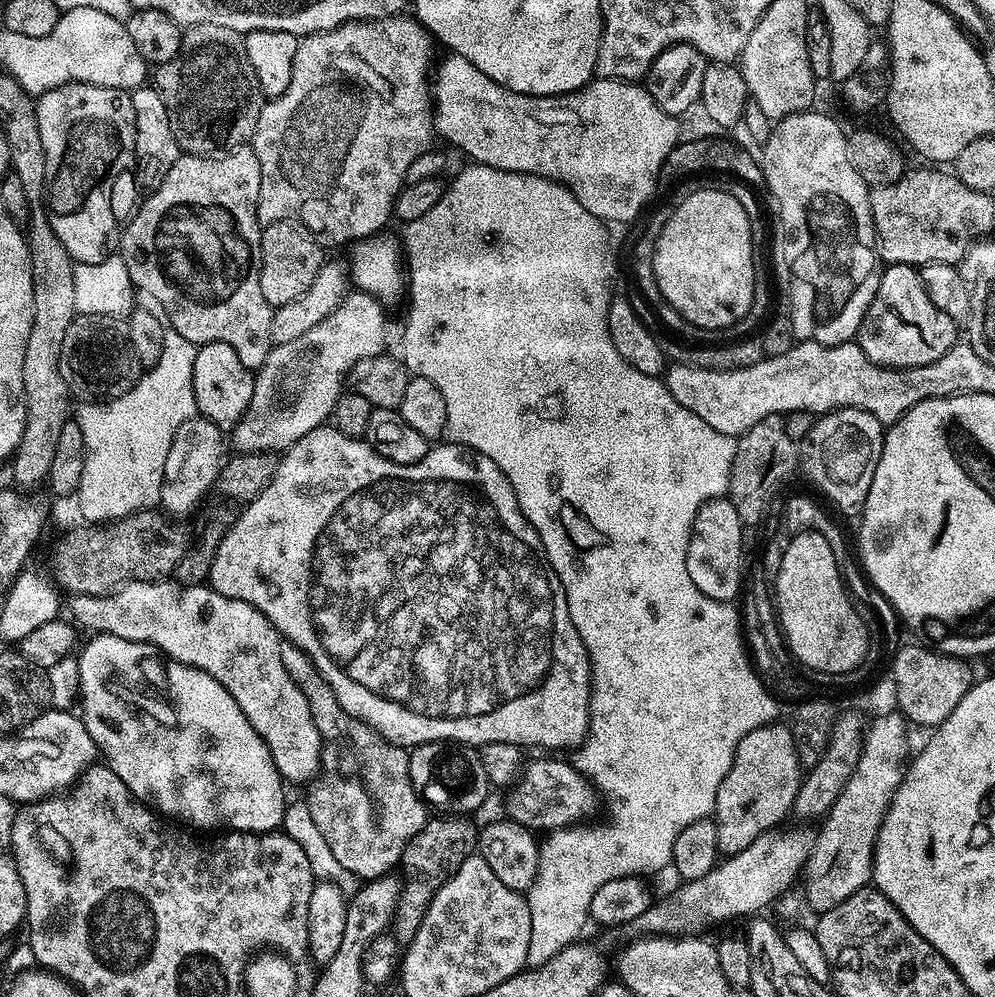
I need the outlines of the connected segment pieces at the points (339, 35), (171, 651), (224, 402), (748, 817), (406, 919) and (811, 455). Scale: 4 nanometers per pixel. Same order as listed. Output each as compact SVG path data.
M408 14L388 16L385 20L353 20L351 24L340 24L336 28L332 28L329 32L315 32L309 36L299 37L299 41L298 54L294 54L294 74L290 78L290 86L286 86L286 94L271 97L271 99L265 103L263 110L258 114L258 126L254 130L254 134L250 141L252 153L258 158L258 166L260 167L260 189L258 190L258 202L256 203L256 216L260 219L261 225L269 224L275 220L296 220L302 226L306 226L306 230L310 230L314 233L321 245L345 244L345 246L348 246L357 240L365 240L368 236L377 235L381 230L387 229L384 227L387 226L388 219L390 221L393 219L396 200L400 197L400 189L403 188L406 183L406 170L410 170L410 165L414 162L414 158L426 154L433 147L434 104L430 99L430 73L434 68L434 60L432 64L432 48L434 49L434 41L432 37L429 36L428 31L420 24L419 20Z
M165 578L163 580L130 580L128 583L120 585L119 588L111 592L105 592L102 596L69 595L66 600L66 616L77 629L83 630L83 628L85 628L88 634L117 636L118 638L126 638L134 642L152 644L160 649L168 659L177 660L183 664L192 664L198 670L210 674L210 678L222 682L222 686L226 686L226 690L230 690L230 698L234 698L234 702L238 702L238 706L242 710L242 714L246 714L250 726L254 726L254 730L258 730L262 742L266 742L266 746L272 755L272 760L276 763L276 769L280 771L280 775L285 781L303 780L303 782L308 782L312 780L314 774L316 774L320 767L321 751L321 739L318 734L318 726L314 726L314 718L310 718L310 706L306 702L306 694L302 694L302 690L298 690L298 686L290 678L286 666L282 666L282 637L280 632L254 606L250 606L241 600L226 598L222 594L218 594L210 586L205 586L204 584L195 584L194 586L185 588L184 585L177 584L175 579Z
M210 342L197 347L192 379L196 410L221 430L235 428L244 416L246 406L250 406L250 398L254 394L255 381L253 369L242 366L242 358L238 358L234 346L226 346L226 342Z
M773 722L764 724L758 730L750 730L742 742L738 742L738 750L734 754L734 762L722 778L722 786L718 786L718 798L716 799L716 811L714 819L718 830L718 850L725 857L733 856L736 852L746 850L754 838L758 838L764 832L771 832L777 826L785 823L784 815L792 812L792 804L796 801L796 795L800 789L802 769L796 756L795 741L789 727L783 723Z
M451 815L440 816L437 820L429 819L401 855L398 868L399 871L404 871L404 876L402 875L400 897L396 902L390 925L390 934L400 946L414 942L414 934L418 934L418 926L422 926L422 918L426 918L428 904L436 891L452 877L458 866L462 866L462 862L466 862L468 856L477 851L477 825L472 825L467 815Z
M838 408L834 412L825 412L817 415L812 421L810 426L810 432L806 434L803 440L798 444L798 464L804 472L841 508L844 512L853 512L853 514L859 513L863 509L866 502L866 494L870 494L870 482L874 482L874 470L878 470L878 458L882 458L882 446L884 445L884 433L886 431L885 425L878 422L878 418L874 418L874 414L870 414L866 410L858 410L857 408Z

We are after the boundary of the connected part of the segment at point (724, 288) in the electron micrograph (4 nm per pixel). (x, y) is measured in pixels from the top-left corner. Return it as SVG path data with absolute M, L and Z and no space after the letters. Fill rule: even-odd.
M719 188L698 190L680 205L672 208L670 220L656 240L653 272L658 289L669 304L687 323L704 328L730 328L750 310L754 302L756 256L752 253L754 226L741 203L730 193Z

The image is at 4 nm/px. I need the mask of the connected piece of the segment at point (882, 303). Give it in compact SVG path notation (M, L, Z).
M888 264L881 271L878 290L860 324L858 343L883 368L913 368L926 366L953 348L958 342L956 328L957 321L930 302L930 294L926 294L926 286L922 286L922 278L913 265Z

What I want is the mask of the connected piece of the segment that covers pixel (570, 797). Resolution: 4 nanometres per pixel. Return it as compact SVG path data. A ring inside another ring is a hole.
M532 760L529 764L527 761L508 794L507 819L544 834L583 821L587 817L584 815L592 808L592 796L594 797L591 785L584 775L564 760Z

